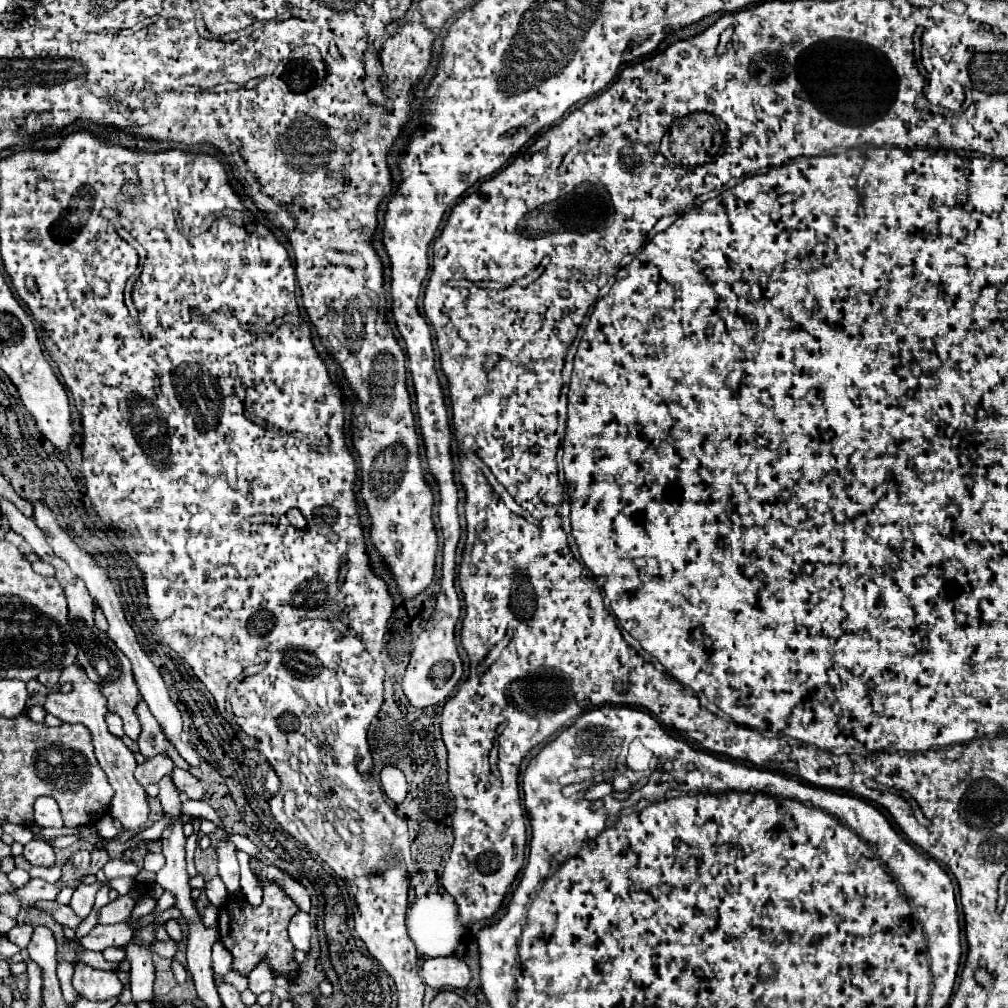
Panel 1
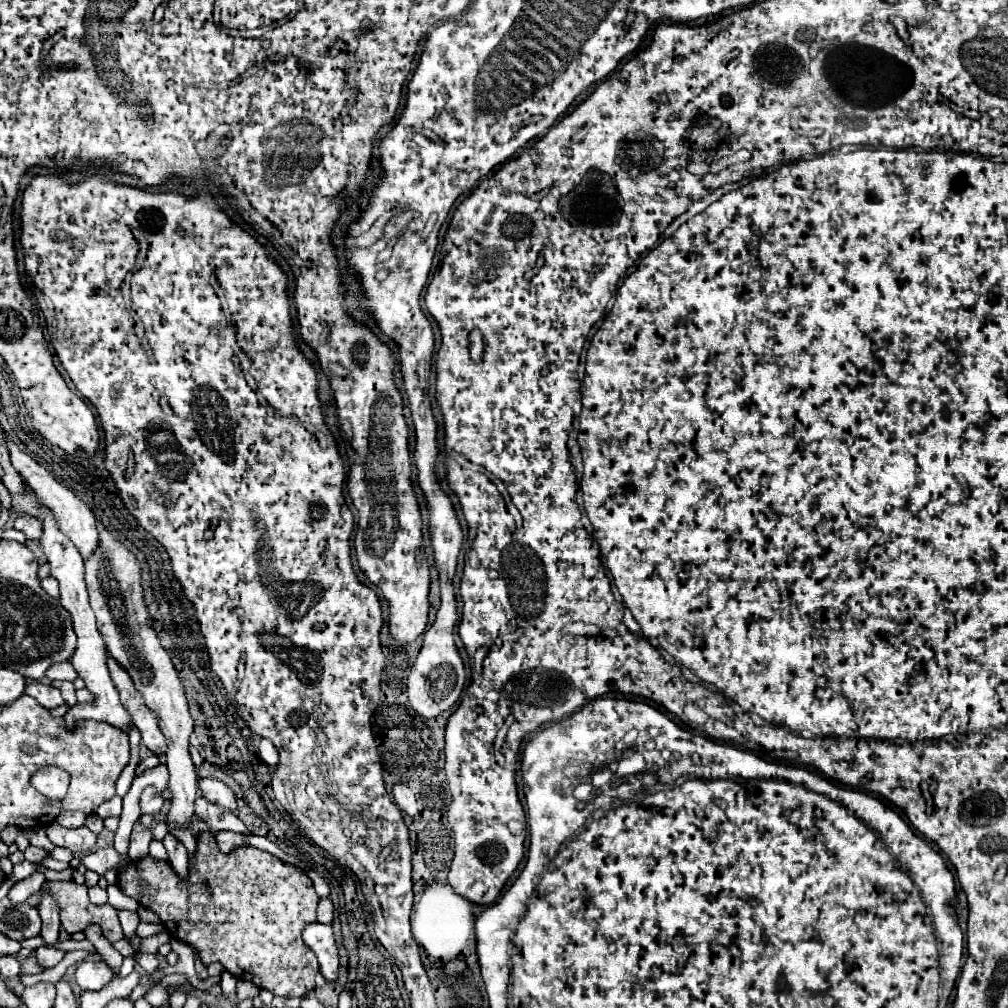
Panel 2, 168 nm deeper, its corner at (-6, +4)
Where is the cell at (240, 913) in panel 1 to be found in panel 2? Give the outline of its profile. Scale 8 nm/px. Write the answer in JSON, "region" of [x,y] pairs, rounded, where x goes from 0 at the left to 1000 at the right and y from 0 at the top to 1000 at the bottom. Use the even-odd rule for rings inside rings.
{"region":[[[201,825],[195,831],[193,853],[188,855],[186,873],[180,873],[172,865],[168,855],[152,853],[146,849],[142,853],[130,855],[126,863],[118,867],[116,877],[126,889],[134,891],[140,899],[150,901],[166,919],[172,931],[193,938],[203,958],[209,954],[219,954],[223,962],[227,962],[233,970],[247,972],[253,978],[263,980],[275,988],[299,990],[313,980],[313,966],[316,964],[316,956],[309,940],[301,937],[299,923],[301,923],[301,917],[307,917],[309,913],[313,913],[313,901],[314,901],[316,889],[309,873],[301,865],[279,855],[275,849],[247,839],[239,839],[229,847],[221,847],[213,837],[213,825]],[[251,935],[263,940],[269,938],[269,948],[249,948],[245,940]]]}

